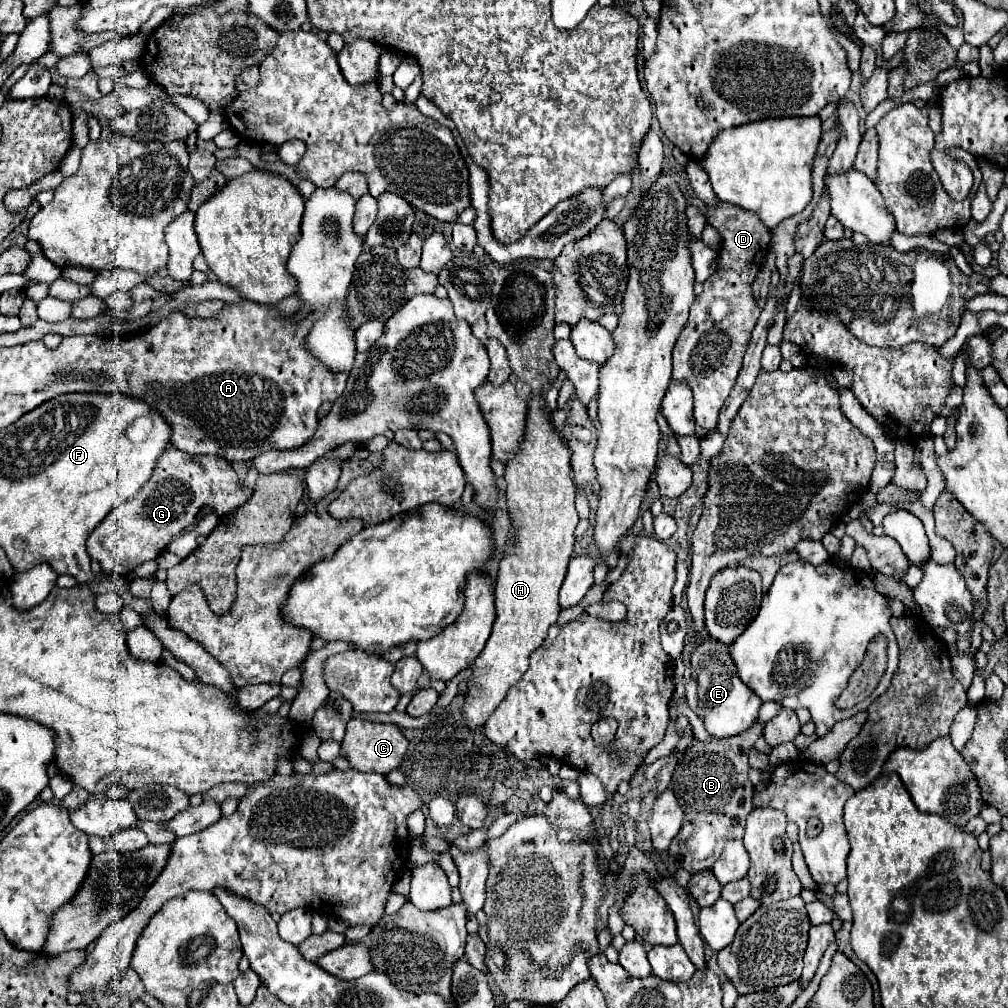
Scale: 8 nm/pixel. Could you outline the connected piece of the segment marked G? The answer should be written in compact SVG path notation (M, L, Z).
M168 447L156 461L154 475L126 503L112 509L86 541L88 555L100 561L102 573L126 577L138 565L156 559L166 545L186 531L202 507L212 507L216 515L228 515L244 505L252 489L238 483L238 475L226 459L216 455L188 455Z

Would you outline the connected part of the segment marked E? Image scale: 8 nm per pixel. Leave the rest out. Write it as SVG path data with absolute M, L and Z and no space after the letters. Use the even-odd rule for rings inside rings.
M712 637L704 639L704 643L698 643L692 653L692 679L686 683L686 699L690 709L704 719L706 731L718 739L738 735L752 727L762 705L760 697L748 691L748 685L744 685L744 681L736 675L730 647Z

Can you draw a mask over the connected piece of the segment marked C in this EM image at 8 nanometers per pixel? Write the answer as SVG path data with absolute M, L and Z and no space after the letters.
M352 719L346 729L346 737L342 741L342 755L350 761L352 769L364 771L364 773L390 773L392 769L398 769L404 761L408 749L408 739L402 735L400 727L394 723L378 723L368 719Z

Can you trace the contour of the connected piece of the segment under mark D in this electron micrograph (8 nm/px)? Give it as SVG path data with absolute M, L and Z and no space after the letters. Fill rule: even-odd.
M720 203L718 207L708 207L706 217L722 235L718 269L704 281L704 291L696 297L690 309L690 319L672 353L672 379L686 383L694 395L694 435L698 439L716 429L720 409L736 383L750 333L758 321L760 309L752 297L750 285L762 267L770 235L756 213L744 211L738 205Z

